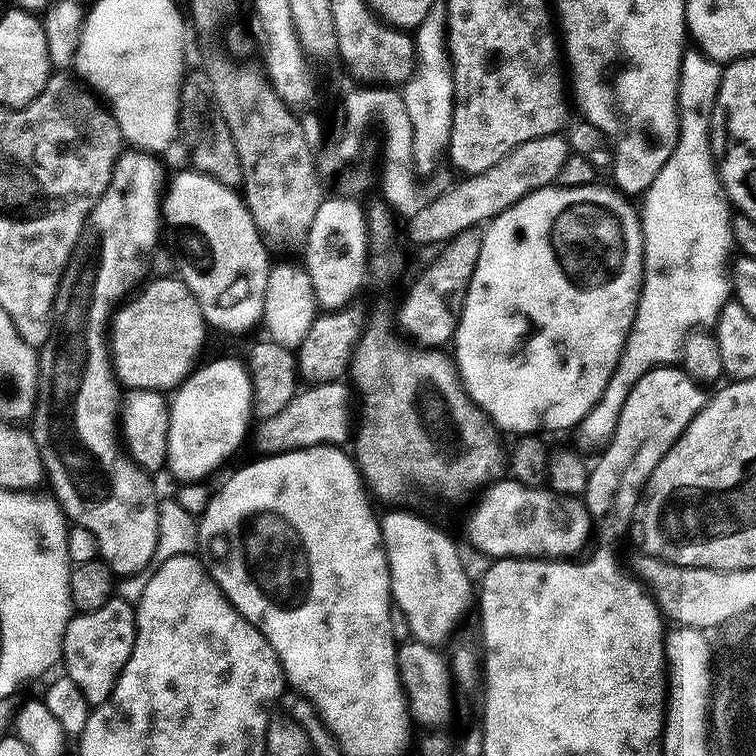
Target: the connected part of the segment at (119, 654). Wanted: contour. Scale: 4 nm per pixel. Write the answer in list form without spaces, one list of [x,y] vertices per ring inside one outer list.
[[[119,598],[108,601],[106,606],[98,610],[90,610],[73,615],[68,621],[64,631],[64,646],[62,649],[62,668],[66,675],[72,679],[74,686],[82,690],[85,701],[89,705],[105,704],[114,690],[114,686],[120,680],[122,670],[134,650],[134,638],[136,637],[136,610],[131,603]]]

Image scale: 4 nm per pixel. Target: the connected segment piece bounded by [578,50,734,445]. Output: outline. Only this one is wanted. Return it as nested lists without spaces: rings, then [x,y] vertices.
[[[685,51],[676,95],[676,107],[680,113],[680,137],[674,154],[666,158],[666,166],[662,166],[642,198],[645,200],[642,217],[644,282],[640,286],[640,301],[636,303],[636,316],[632,320],[632,329],[628,331],[614,374],[610,374],[610,382],[606,382],[606,390],[602,390],[599,402],[584,415],[578,425],[578,432],[596,444],[603,445],[611,440],[618,426],[618,414],[622,414],[622,406],[638,378],[642,378],[642,374],[651,368],[675,365],[689,332],[701,326],[715,325],[720,307],[729,303],[730,280],[726,269],[730,264],[728,251],[734,248],[732,216],[728,212],[730,201],[720,182],[717,161],[712,161],[712,112],[717,111],[716,95],[720,89],[721,71],[721,65],[715,60],[709,60],[703,52]]]

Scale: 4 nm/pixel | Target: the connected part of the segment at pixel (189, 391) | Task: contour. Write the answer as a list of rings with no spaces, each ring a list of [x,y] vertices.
[[[212,360],[208,365],[203,368],[203,366],[197,367],[195,371],[189,375],[188,379],[184,381],[183,384],[179,385],[175,389],[174,395],[176,397],[171,397],[170,407],[168,410],[168,459],[166,461],[167,471],[172,471],[174,475],[180,479],[180,482],[200,482],[208,476],[212,471],[215,470],[219,464],[224,464],[236,451],[240,448],[240,443],[244,440],[244,435],[249,435],[250,424],[248,428],[248,420],[253,419],[252,415],[252,377],[248,375],[248,369],[243,363],[240,364],[236,360]]]

